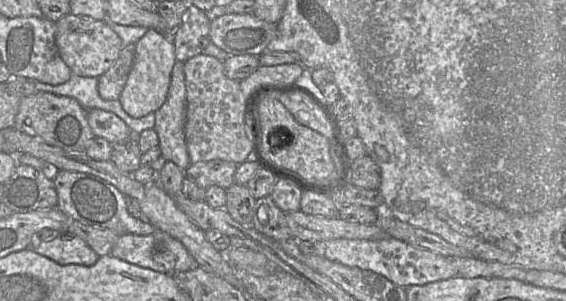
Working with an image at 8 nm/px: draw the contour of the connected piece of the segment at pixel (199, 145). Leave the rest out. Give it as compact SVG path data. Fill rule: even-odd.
M204 53L183 64L186 85L185 142L191 164L225 160L241 164L255 159L257 139L250 125L254 107L252 97L245 97L239 81L226 76L222 60Z

